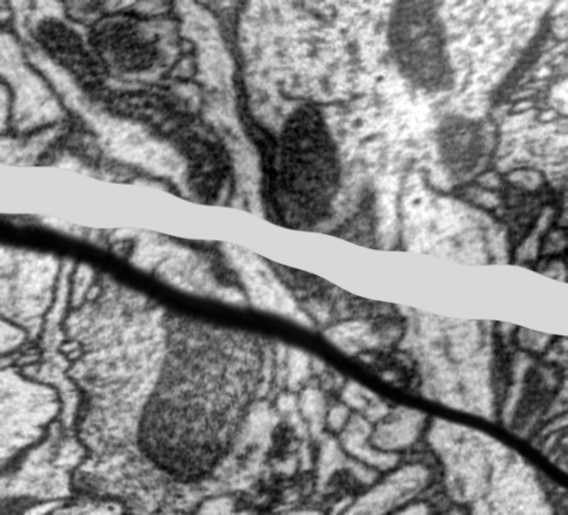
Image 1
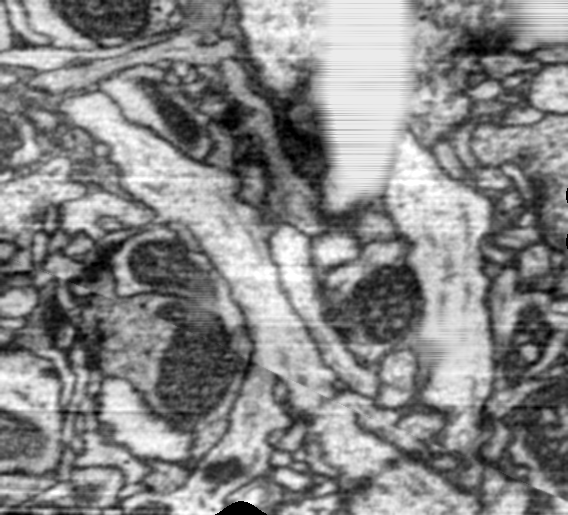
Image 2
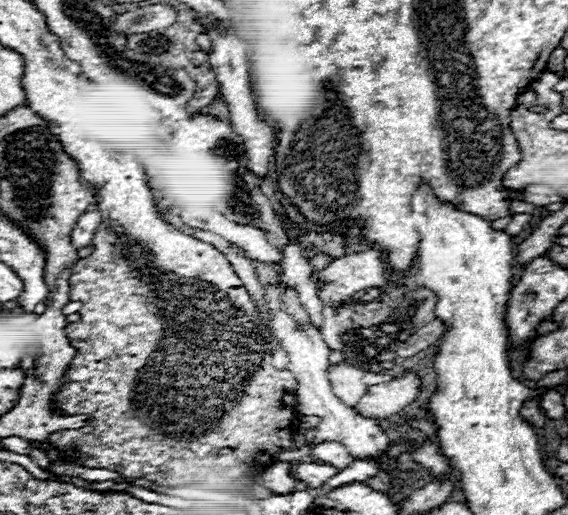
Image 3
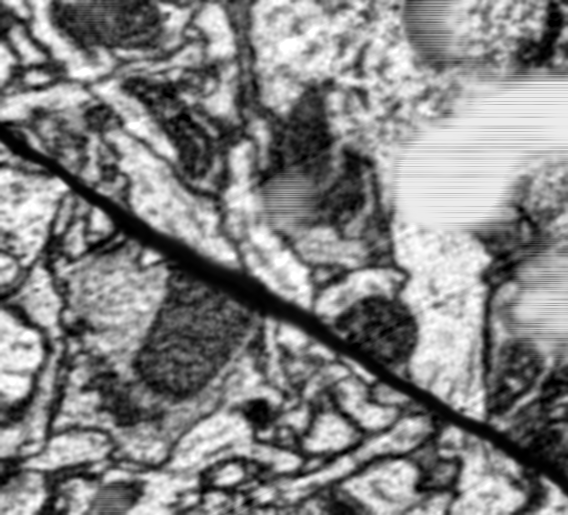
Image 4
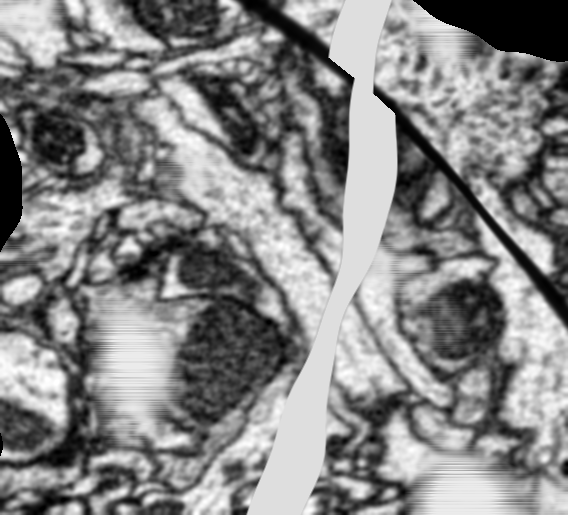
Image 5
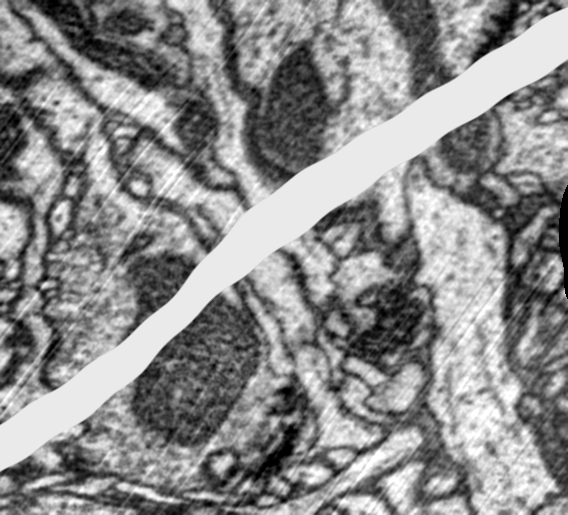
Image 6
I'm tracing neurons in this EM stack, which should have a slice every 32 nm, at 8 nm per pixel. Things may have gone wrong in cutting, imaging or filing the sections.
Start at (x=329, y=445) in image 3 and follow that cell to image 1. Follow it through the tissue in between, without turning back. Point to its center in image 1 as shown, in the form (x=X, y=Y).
(x=336, y=505)

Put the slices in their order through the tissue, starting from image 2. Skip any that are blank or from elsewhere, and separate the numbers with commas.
2, 5, 4, 1, 6, 3

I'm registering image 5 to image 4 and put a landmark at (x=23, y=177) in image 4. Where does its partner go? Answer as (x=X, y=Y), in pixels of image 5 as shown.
(x=65, y=201)

